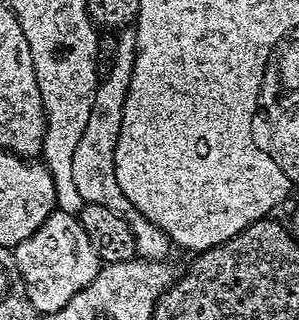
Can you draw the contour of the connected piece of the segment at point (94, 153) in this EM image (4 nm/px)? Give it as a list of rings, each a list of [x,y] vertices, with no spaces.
[[[124,29],[119,32],[120,40],[116,43],[116,56],[112,59],[112,68],[108,76],[99,80],[96,93],[92,96],[92,108],[90,109],[90,121],[86,121],[86,129],[82,133],[82,141],[78,141],[78,149],[74,149],[74,185],[85,203],[105,206],[114,213],[122,216],[129,223],[136,242],[136,254],[145,261],[164,261],[169,257],[168,247],[170,240],[165,231],[150,222],[139,209],[128,200],[126,193],[122,193],[122,185],[118,185],[118,177],[114,169],[114,149],[118,145],[118,133],[122,129],[122,113],[126,105],[126,93],[130,89],[130,77],[136,60],[136,32],[132,29]]]

